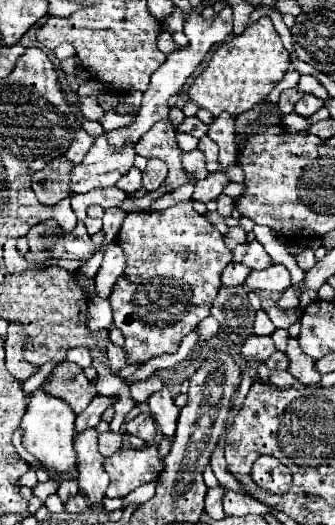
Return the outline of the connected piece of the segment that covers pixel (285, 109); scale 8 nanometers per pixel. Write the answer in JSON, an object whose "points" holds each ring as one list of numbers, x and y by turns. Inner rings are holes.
{"points":[[297,87,283,91,283,93,281,93,281,99,279,99,279,109,281,109,281,113,285,113,285,115,291,113,293,107,295,107,295,103,297,103,301,97,303,97,303,91,299,91]]}

